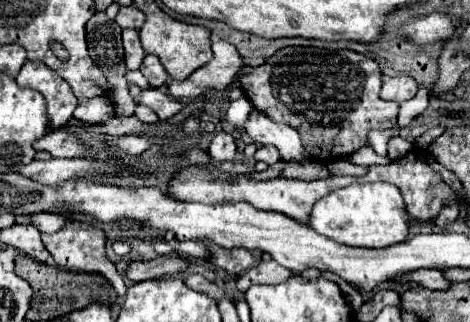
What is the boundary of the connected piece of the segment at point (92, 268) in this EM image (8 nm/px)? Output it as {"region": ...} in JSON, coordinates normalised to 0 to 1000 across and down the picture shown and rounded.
{"region":[[[160,689],[155,696],[138,696],[126,720],[117,727],[91,727],[91,758],[104,776],[113,814],[126,832],[143,832],[147,845],[185,845],[185,851],[215,851],[223,870],[232,870],[232,882],[249,901],[253,913],[253,944],[262,938],[262,919],[270,907],[270,888],[257,863],[257,851],[249,845],[249,832],[240,826],[240,814],[228,807],[223,795],[223,752],[228,752],[228,727],[219,720],[219,708],[202,702],[202,696],[181,696],[181,689]]]}

